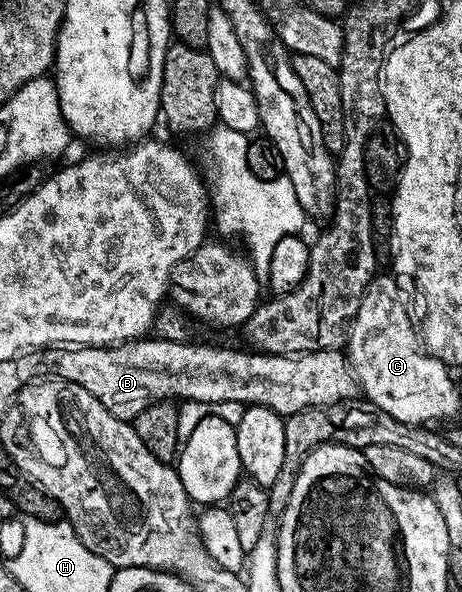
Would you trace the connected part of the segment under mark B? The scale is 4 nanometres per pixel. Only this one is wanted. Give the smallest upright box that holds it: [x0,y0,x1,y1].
[46,338,358,422]

